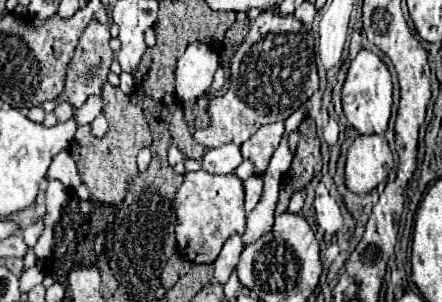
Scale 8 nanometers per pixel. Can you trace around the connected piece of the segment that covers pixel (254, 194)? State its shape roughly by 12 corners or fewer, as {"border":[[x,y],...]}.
{"border":[[262,177],[244,181],[244,207],[250,213],[262,197]]}

